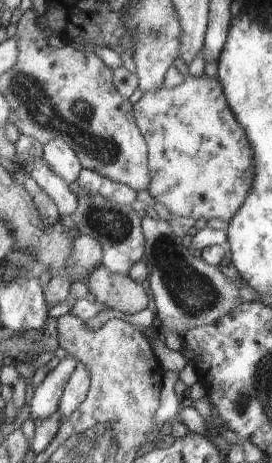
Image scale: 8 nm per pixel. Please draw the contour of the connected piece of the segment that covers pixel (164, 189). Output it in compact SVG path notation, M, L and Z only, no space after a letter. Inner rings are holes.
M207 75L199 76L187 76L185 80L175 86L174 88L161 88L161 90L155 90L155 92L145 92L134 106L135 121L141 133L145 136L147 145L149 146L149 158L150 158L150 170L152 173L152 183L148 188L149 194L155 198L156 202L160 202L171 212L174 217L191 216L197 221L200 218L205 218L206 221L210 220L223 220L227 225L231 218L235 215L235 212L239 211L239 208L243 206L247 194L249 194L249 188L253 184L253 174L255 173L255 162L253 162L253 152L251 152L251 144L243 132L243 128L239 126L239 122L235 120L235 116L230 112L229 104L223 93L223 88L216 78L208 78Z

